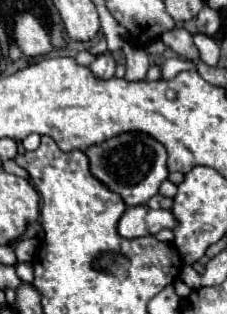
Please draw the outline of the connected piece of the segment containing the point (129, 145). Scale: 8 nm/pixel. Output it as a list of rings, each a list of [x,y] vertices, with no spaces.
[[[122,133],[100,145],[88,147],[86,155],[90,159],[92,175],[116,191],[128,207],[146,205],[148,199],[158,193],[160,183],[168,177],[166,149],[146,133]]]

